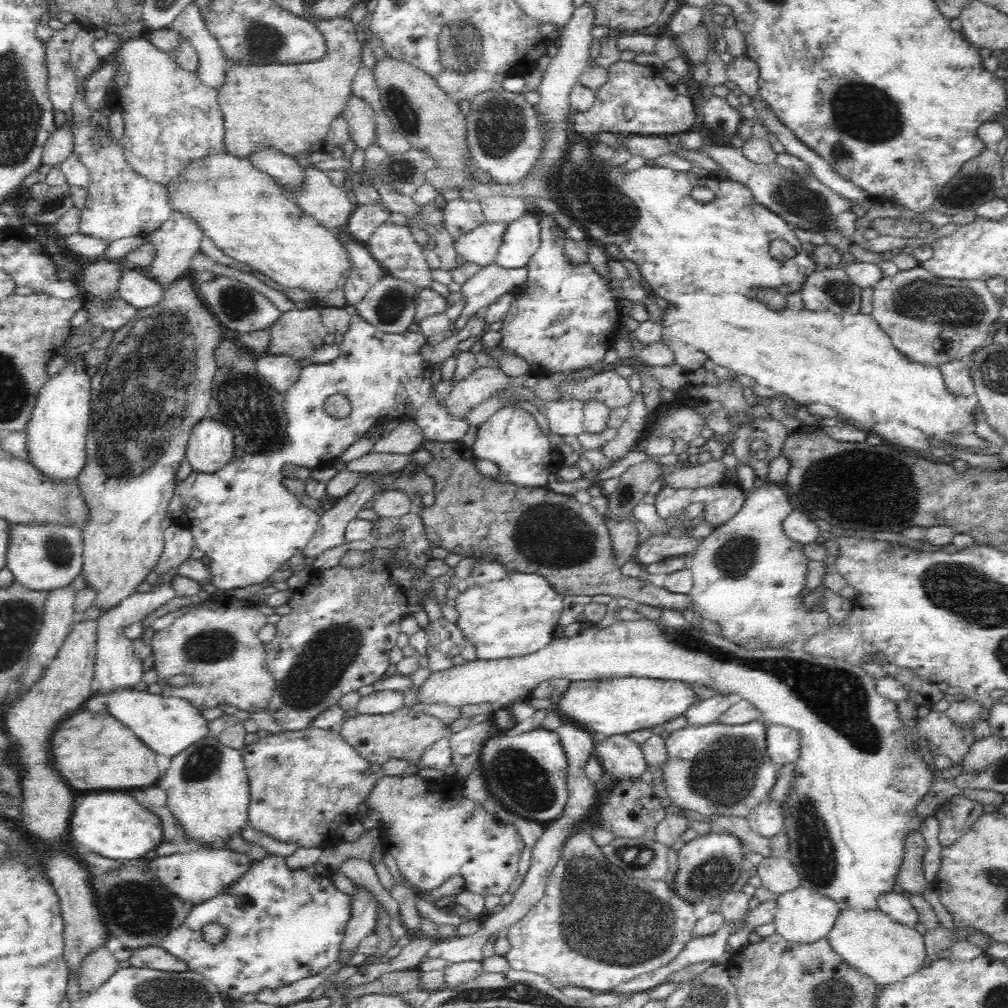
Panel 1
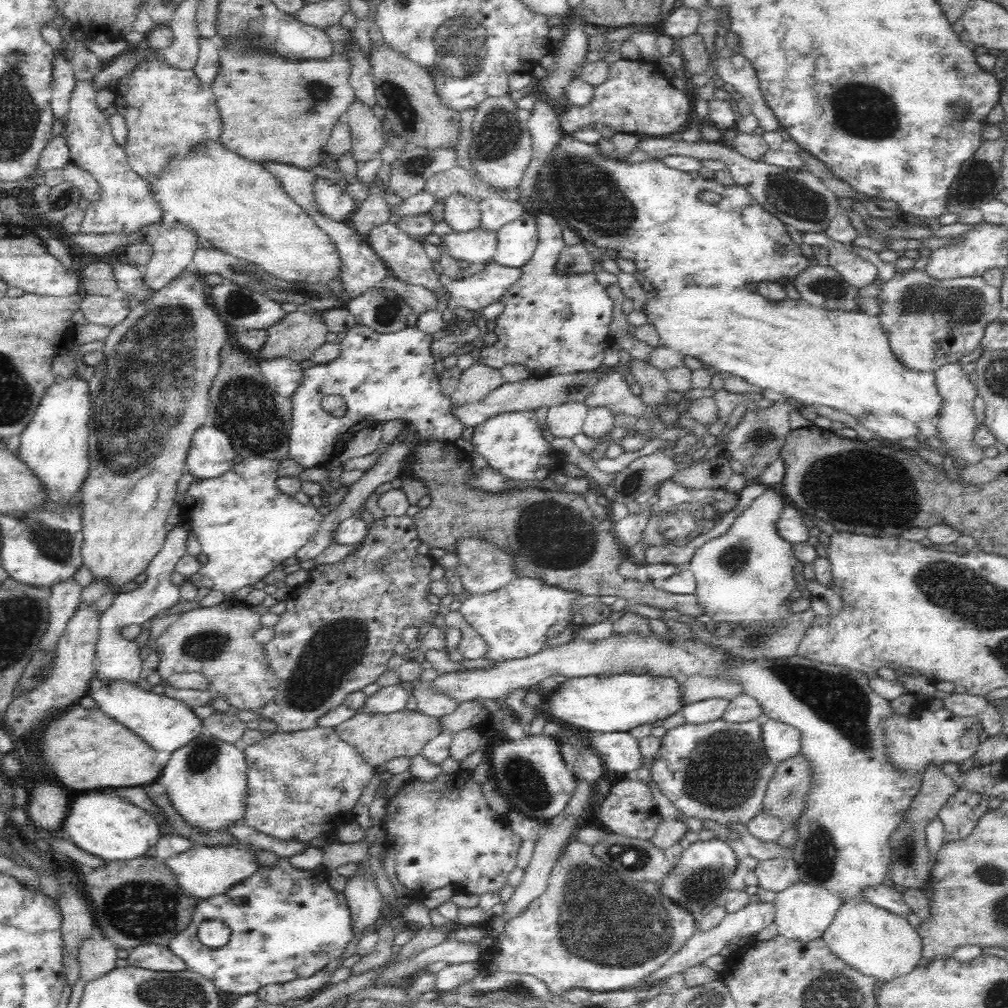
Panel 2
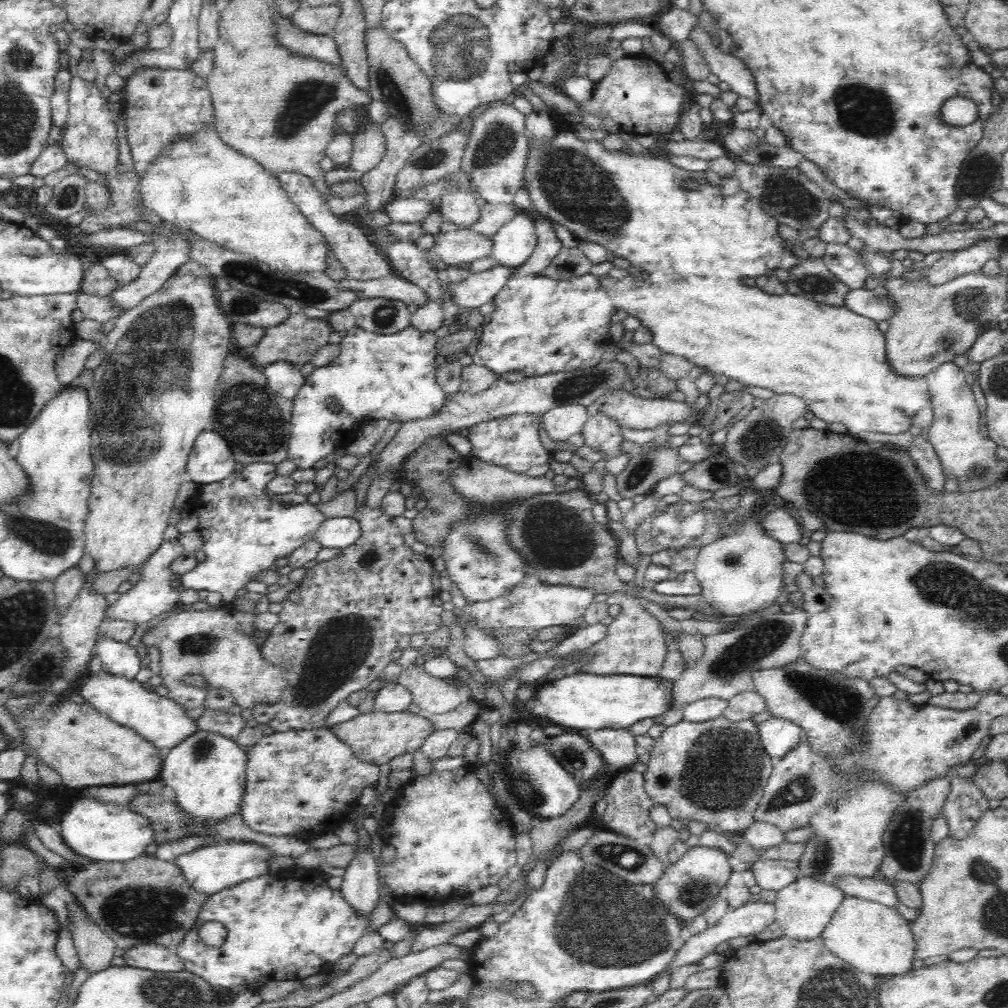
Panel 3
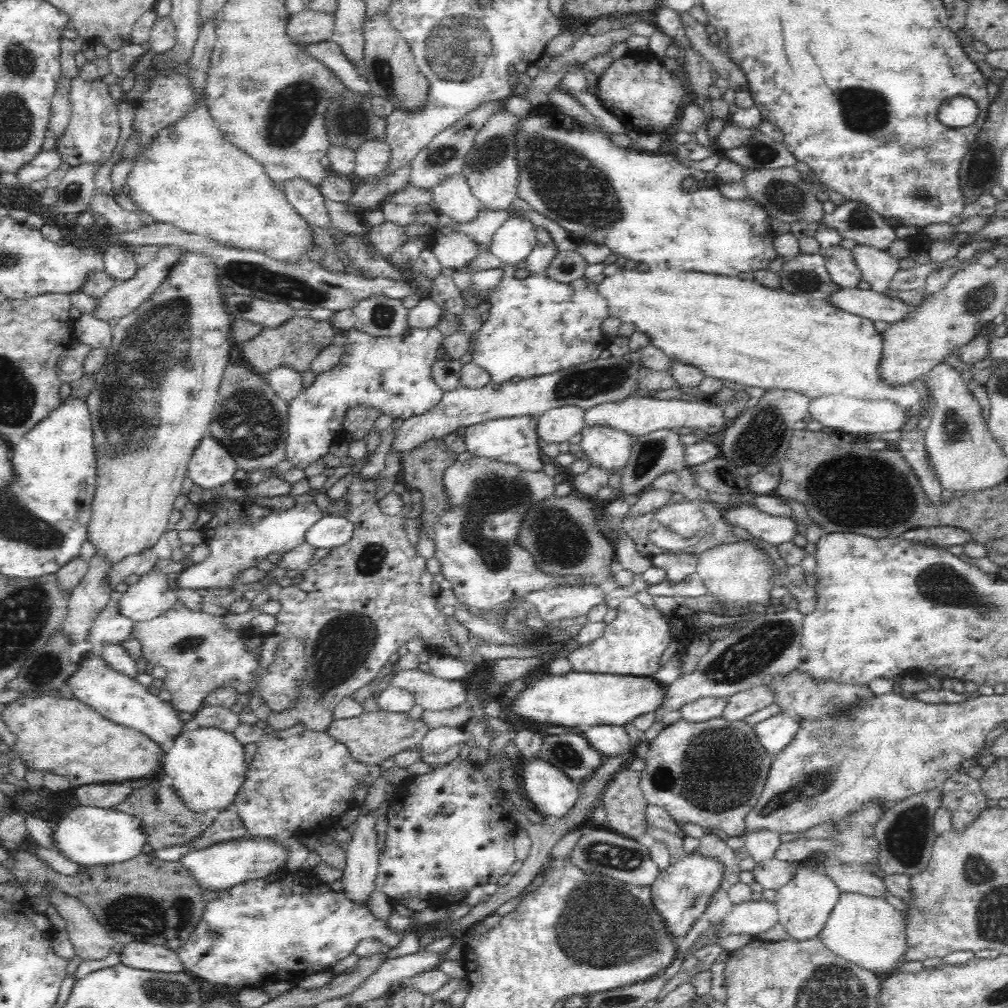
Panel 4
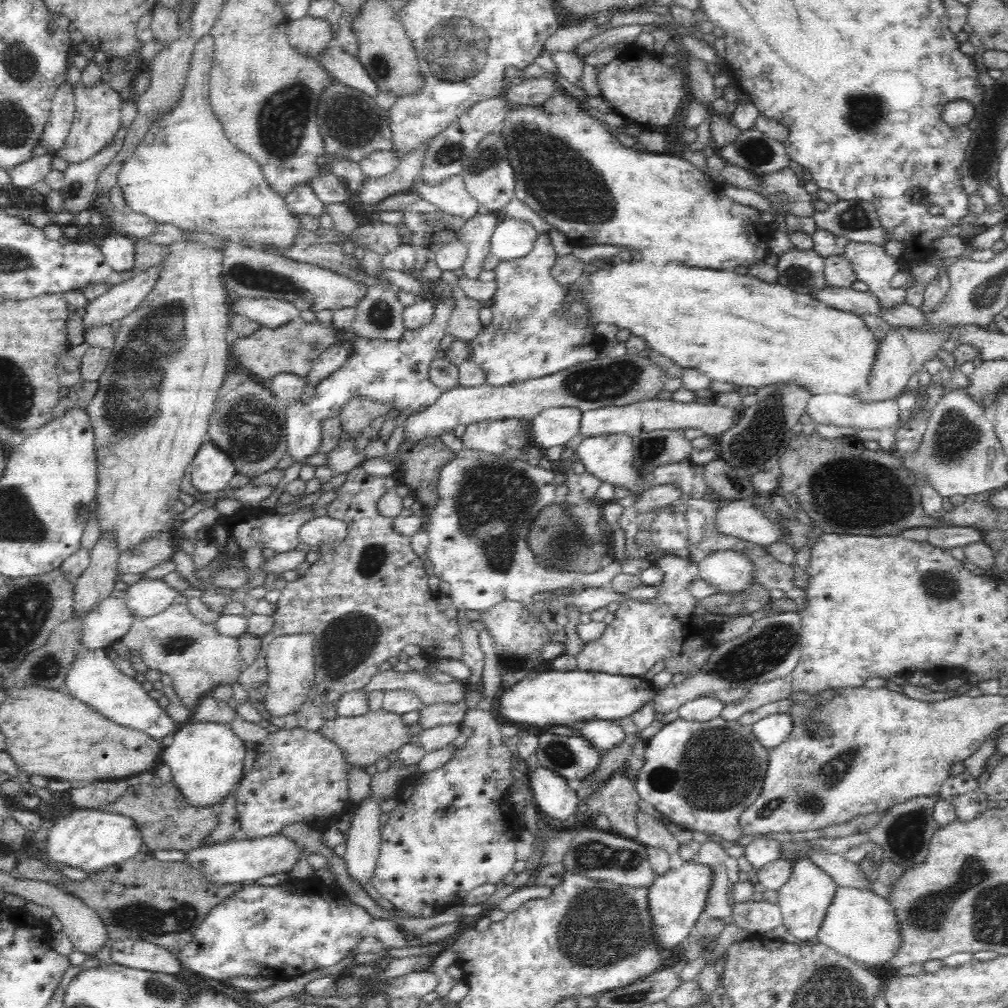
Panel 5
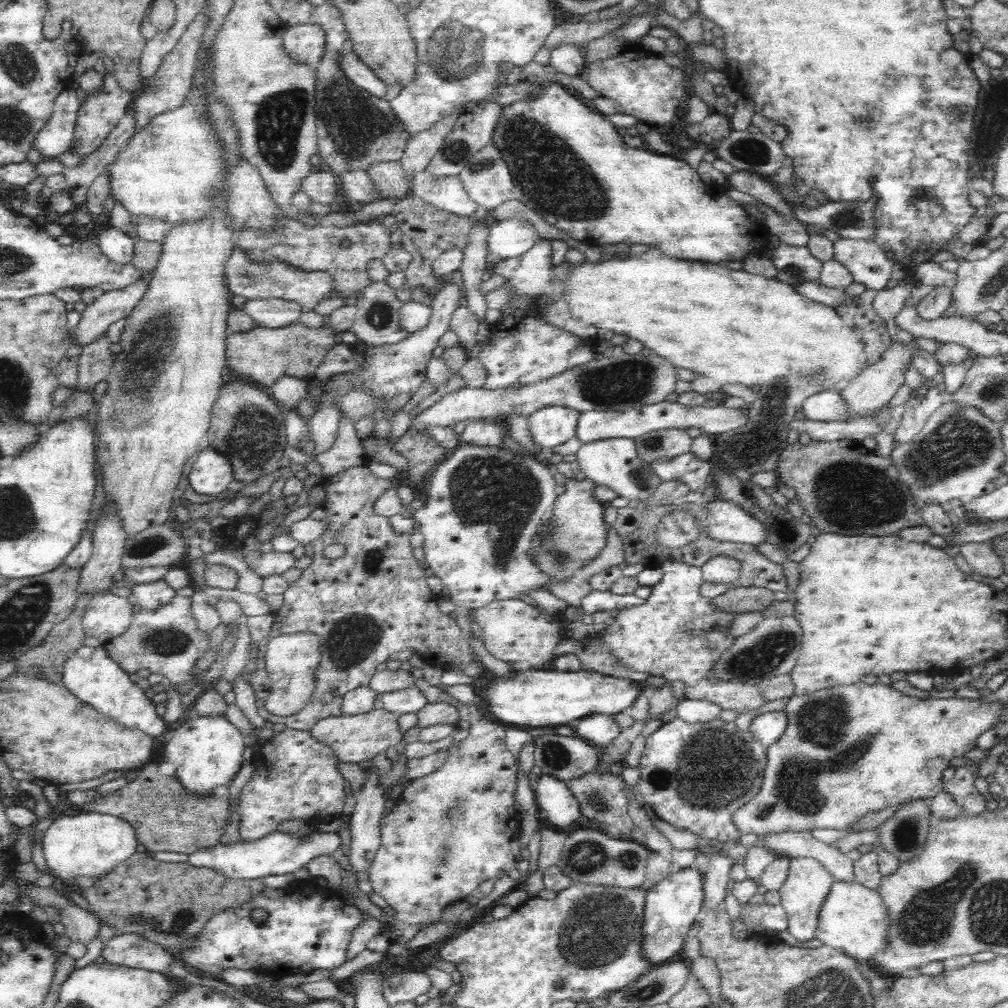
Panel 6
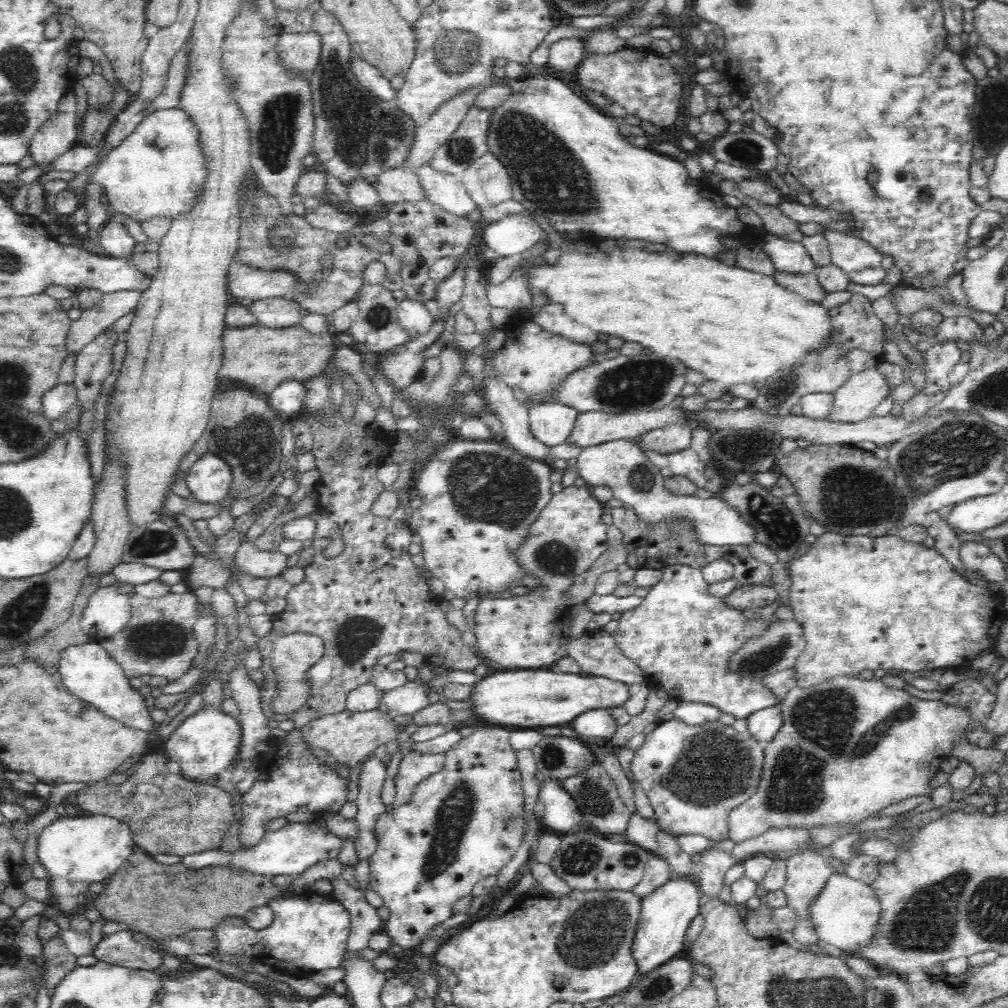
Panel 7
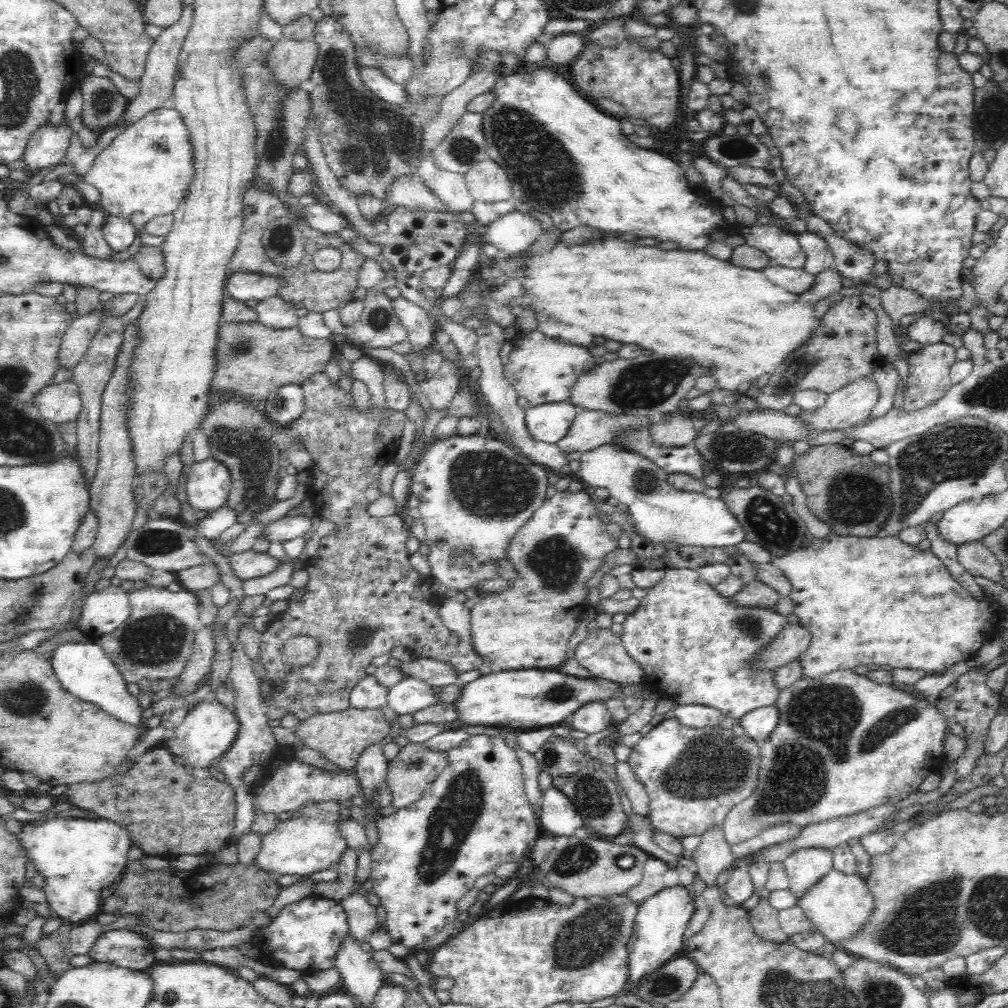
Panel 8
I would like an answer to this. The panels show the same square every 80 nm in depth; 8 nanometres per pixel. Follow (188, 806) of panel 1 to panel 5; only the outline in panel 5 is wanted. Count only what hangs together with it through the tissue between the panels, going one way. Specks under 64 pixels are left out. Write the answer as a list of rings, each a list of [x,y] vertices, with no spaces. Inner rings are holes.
[[[192,722],[181,724],[174,743],[163,752],[163,763],[170,767],[173,784],[184,799],[195,808],[219,809],[240,785],[246,774],[243,770],[245,744],[224,724]]]

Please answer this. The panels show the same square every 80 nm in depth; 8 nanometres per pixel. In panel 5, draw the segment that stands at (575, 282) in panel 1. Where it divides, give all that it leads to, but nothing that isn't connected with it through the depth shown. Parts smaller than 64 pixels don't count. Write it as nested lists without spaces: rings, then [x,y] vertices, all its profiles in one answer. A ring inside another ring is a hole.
[[[537,232],[533,250],[524,258],[501,262],[496,270],[494,305],[491,322],[478,333],[471,343],[470,360],[474,361],[485,373],[487,384],[492,387],[506,387],[519,381],[543,378],[555,374],[572,365],[594,360],[599,351],[593,349],[598,334],[595,326],[589,328],[588,322],[598,320],[598,313],[588,310],[580,302],[564,307],[564,298],[568,290],[551,276],[551,267],[555,262],[556,252],[546,232]]]

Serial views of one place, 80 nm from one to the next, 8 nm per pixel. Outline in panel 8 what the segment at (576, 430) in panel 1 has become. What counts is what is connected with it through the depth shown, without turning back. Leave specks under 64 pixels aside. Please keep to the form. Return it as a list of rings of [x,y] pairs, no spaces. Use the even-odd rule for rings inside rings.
[[[570,401],[528,406],[526,426],[534,440],[556,445],[567,435],[577,414],[577,408]]]

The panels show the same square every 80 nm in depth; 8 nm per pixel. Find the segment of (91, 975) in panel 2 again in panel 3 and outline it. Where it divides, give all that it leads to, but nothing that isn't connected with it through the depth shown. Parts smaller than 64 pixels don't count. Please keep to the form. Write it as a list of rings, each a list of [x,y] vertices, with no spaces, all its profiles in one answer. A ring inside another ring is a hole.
[[[70,902],[67,904],[67,910],[73,916],[72,938],[77,950],[80,966],[88,972],[88,976],[102,972],[104,969],[112,967],[112,958],[114,958],[115,942],[106,935],[100,927],[94,924],[94,921],[87,916],[87,912],[82,906],[74,905]]]

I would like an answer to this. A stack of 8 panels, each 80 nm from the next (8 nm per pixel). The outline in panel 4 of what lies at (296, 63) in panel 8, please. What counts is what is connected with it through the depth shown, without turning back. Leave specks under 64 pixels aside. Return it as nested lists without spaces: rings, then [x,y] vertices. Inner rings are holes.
[[[306,8],[289,17],[285,31],[289,38],[294,39],[294,43],[313,44],[319,40],[330,40],[334,25],[333,12]]]

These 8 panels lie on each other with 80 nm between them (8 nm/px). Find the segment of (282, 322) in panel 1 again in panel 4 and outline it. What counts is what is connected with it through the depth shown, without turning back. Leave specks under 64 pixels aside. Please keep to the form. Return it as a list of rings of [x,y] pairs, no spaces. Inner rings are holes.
[[[292,316],[285,324],[277,328],[264,328],[256,338],[245,342],[242,346],[242,356],[246,365],[260,376],[266,376],[278,366],[288,366],[304,372],[311,368],[312,359],[319,352],[332,345],[334,328],[327,320],[318,322],[310,317]]]

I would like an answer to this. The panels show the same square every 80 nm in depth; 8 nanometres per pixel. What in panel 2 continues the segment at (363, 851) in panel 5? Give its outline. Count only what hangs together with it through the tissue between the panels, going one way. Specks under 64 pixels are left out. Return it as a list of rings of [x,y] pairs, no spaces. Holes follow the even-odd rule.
[[[365,876],[349,878],[343,893],[352,919],[352,937],[356,934],[364,935],[366,930],[379,922],[384,898],[374,881]]]

